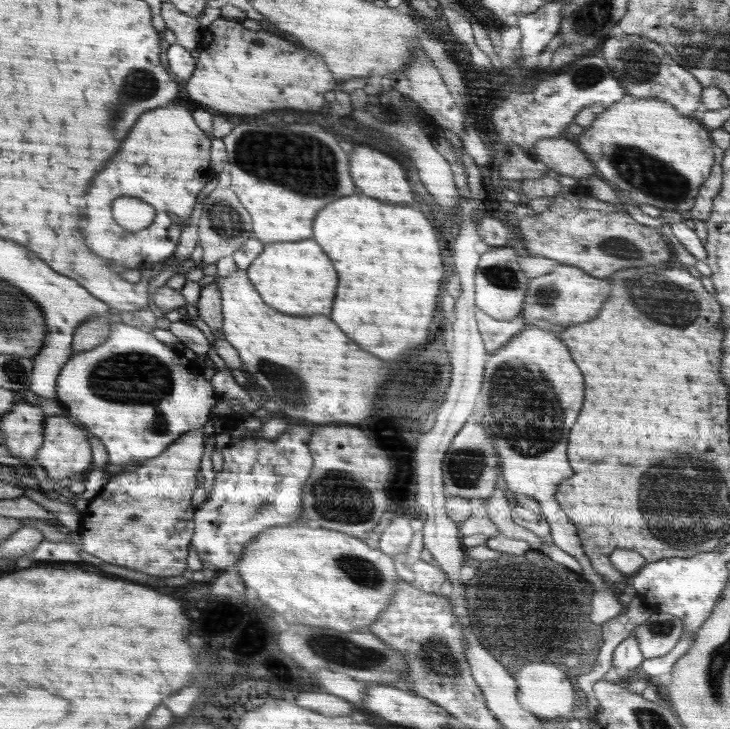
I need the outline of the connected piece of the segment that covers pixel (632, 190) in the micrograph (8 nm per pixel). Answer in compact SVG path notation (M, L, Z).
M624 96L596 115L590 127L583 129L584 131L578 135L577 147L593 165L597 176L614 188L618 186L618 190L624 190L632 200L640 202L638 205L652 205L661 211L680 214L690 211L700 186L710 177L714 166L708 130L700 122L692 120L692 116L680 113L668 101Z

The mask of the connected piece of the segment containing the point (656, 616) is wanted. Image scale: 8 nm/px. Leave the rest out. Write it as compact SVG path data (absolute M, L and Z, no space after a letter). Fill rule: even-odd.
M652 613L648 620L635 628L644 660L659 658L671 652L684 630L682 619L670 613Z

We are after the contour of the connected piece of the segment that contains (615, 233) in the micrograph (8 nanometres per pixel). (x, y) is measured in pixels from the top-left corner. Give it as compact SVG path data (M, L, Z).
M573 190L554 195L547 210L520 218L518 226L530 254L576 266L595 278L609 279L620 269L670 263L672 260L668 244L654 232L654 228L650 232L650 228L638 224L628 213L618 211L608 202L592 196L579 196Z

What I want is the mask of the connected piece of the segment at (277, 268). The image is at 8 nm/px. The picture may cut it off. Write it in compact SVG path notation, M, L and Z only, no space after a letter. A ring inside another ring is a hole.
M308 238L304 242L276 242L264 245L262 253L246 270L249 280L256 282L256 290L264 294L268 306L286 314L324 314L332 310L338 276L332 268L332 260L320 250L318 242ZM252 276L252 278L250 278Z

